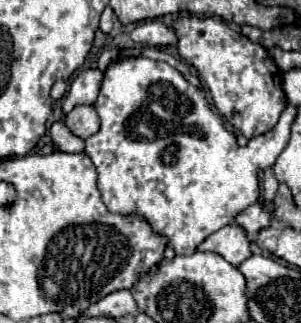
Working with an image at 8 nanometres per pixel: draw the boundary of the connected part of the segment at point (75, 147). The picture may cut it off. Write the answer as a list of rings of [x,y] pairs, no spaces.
[[[56,121],[50,127],[50,137],[54,141],[54,147],[58,151],[66,151],[66,153],[82,153],[84,151],[84,141],[80,137],[76,137],[66,125],[64,121]]]

